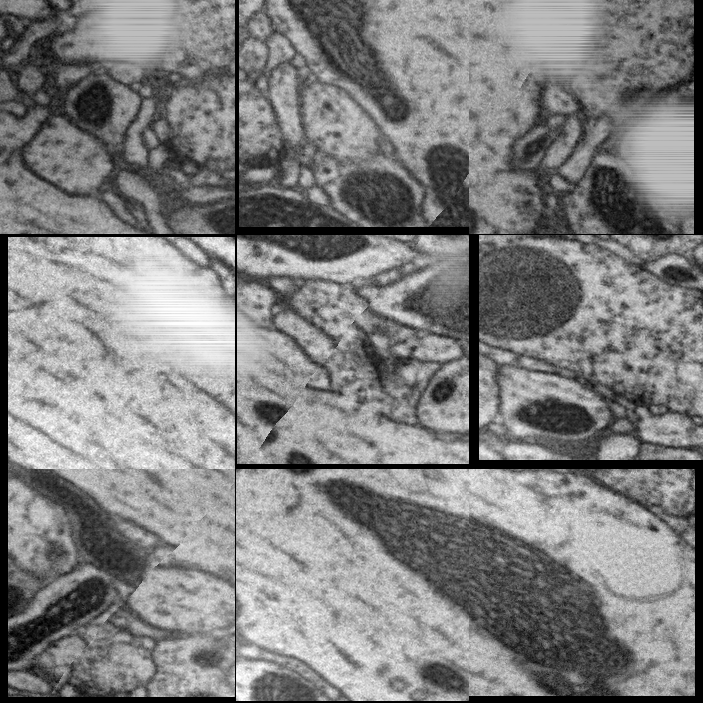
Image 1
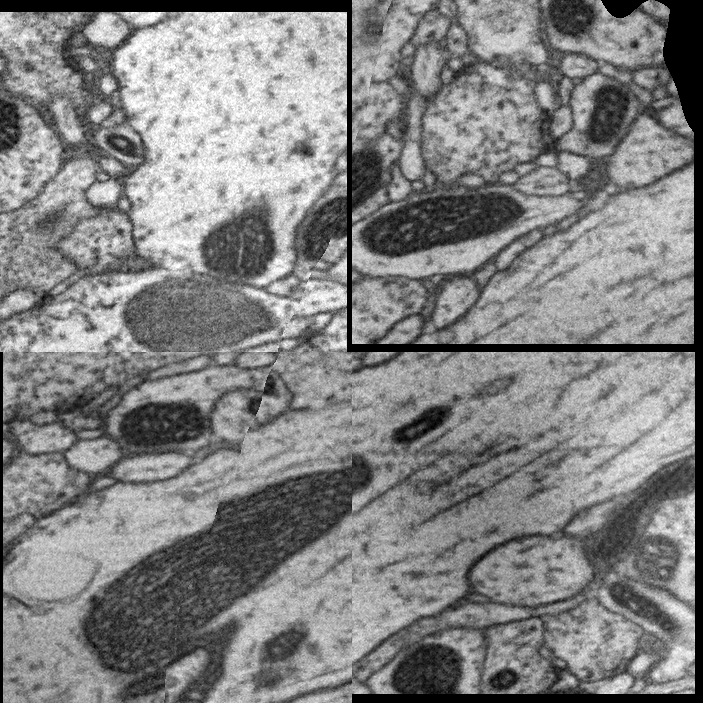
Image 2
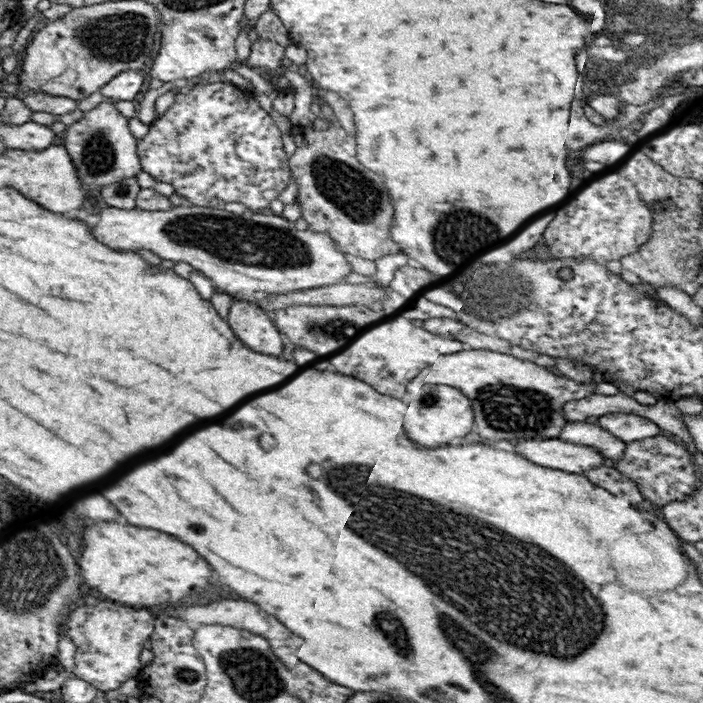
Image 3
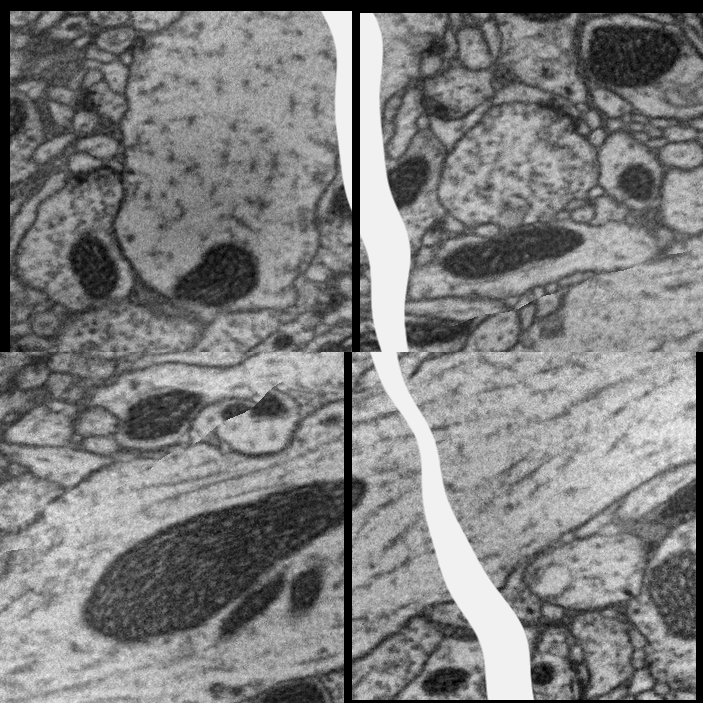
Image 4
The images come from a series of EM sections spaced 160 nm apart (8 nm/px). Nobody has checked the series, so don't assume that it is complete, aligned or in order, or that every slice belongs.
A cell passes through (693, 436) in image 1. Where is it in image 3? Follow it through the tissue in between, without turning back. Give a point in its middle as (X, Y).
(628, 428)

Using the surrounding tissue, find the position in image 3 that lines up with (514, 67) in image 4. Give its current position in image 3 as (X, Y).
(217, 51)

